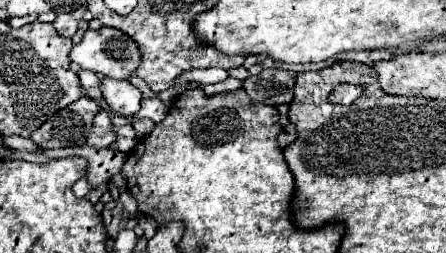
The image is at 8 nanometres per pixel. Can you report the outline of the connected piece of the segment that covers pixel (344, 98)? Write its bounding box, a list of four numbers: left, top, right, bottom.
[330,84,363,104]

